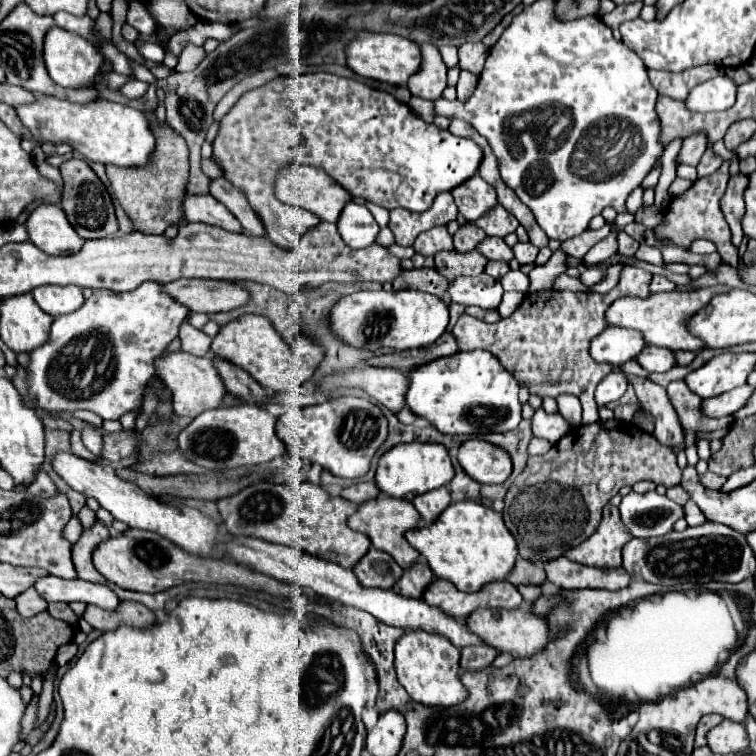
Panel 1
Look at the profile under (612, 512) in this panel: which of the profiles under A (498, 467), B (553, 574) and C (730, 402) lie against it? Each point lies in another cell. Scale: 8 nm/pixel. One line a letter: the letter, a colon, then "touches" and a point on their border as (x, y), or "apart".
A: apart
B: touches (589, 566)
C: apart

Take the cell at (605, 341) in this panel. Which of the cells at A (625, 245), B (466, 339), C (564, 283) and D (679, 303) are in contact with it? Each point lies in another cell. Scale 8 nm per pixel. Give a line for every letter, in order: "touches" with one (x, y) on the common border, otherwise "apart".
A: apart
B: touches (592, 357)
C: apart
D: touches (631, 328)

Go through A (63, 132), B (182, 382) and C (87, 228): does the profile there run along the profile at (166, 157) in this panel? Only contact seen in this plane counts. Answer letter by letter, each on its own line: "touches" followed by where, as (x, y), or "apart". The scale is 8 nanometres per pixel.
A: touches (148, 155)
B: apart
C: touches (111, 193)

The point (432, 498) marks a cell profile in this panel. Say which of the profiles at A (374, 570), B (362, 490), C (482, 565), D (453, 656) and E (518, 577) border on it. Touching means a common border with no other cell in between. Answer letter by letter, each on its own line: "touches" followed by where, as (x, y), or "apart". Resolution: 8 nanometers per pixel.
A: apart
B: apart
C: touches (439, 514)
D: apart
E: apart

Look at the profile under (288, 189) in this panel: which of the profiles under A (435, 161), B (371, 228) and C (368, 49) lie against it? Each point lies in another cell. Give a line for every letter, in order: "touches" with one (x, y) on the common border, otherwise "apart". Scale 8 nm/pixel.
A: touches (315, 167)
B: touches (343, 209)
C: apart

